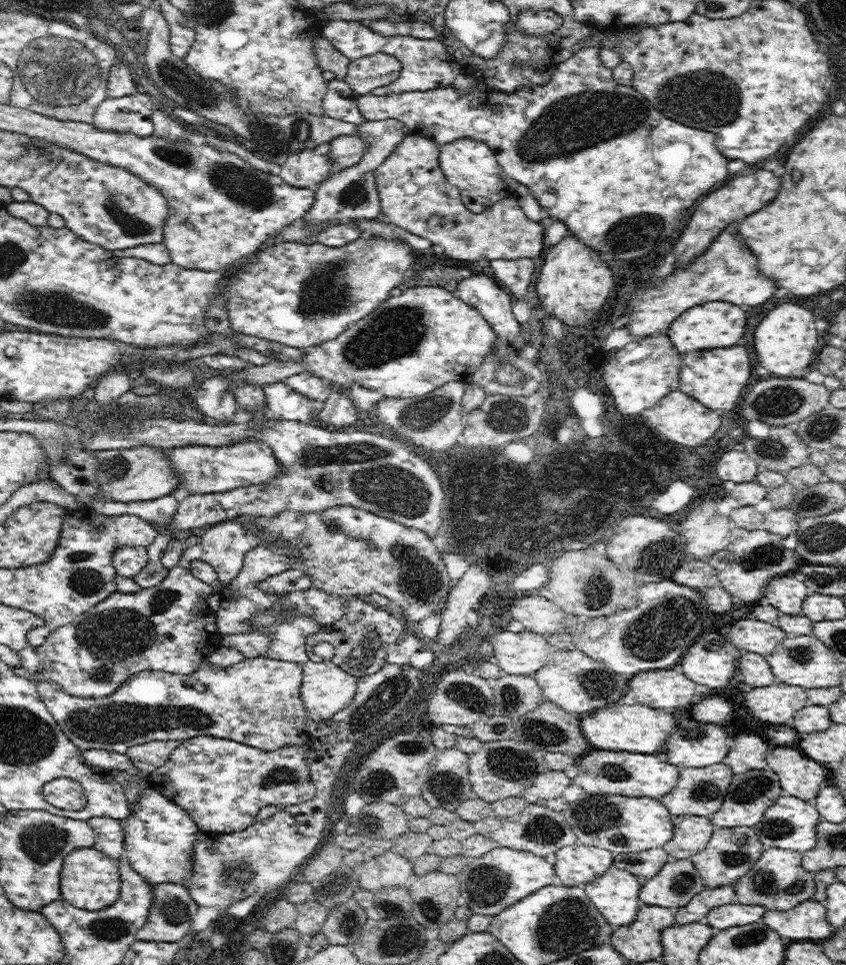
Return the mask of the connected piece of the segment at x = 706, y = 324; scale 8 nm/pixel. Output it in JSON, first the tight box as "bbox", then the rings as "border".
{"bbox":[668,302,746,354],"border":[[[712,302],[712,304],[704,304],[704,306],[696,306],[690,308],[688,312],[684,312],[678,320],[672,322],[668,336],[674,342],[674,346],[678,348],[680,354],[684,352],[692,352],[692,350],[706,350],[706,348],[724,348],[724,346],[734,346],[746,328],[746,314],[728,302]]]}

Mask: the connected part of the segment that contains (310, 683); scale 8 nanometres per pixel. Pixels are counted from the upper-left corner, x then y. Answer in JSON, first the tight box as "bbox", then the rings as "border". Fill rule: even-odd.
{"bbox":[299,660,358,720],"border":[[[331,660],[309,661],[301,667],[303,680],[299,695],[308,720],[329,720],[354,700],[358,678]]]}

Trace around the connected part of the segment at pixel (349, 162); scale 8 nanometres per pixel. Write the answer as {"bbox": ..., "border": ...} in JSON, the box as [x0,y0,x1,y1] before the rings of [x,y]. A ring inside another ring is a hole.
{"bbox":[326,132,369,171],"border":[[[358,132],[352,133],[350,136],[336,137],[330,141],[330,144],[330,151],[326,155],[332,161],[332,167],[336,171],[358,164],[369,148],[366,139],[362,139]]]}

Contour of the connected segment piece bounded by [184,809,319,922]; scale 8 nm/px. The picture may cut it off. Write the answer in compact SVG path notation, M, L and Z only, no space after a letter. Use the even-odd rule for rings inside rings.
M278 809L272 816L256 821L248 829L233 834L206 833L201 830L193 851L195 872L188 880L187 888L190 897L198 907L212 907L219 909L218 920L232 918L228 916L228 909L232 904L242 902L253 894L269 895L283 887L282 884L292 878L294 869L305 865L314 856L318 838L310 838L298 831L295 818L285 810ZM225 871L246 871L247 881L226 883Z

